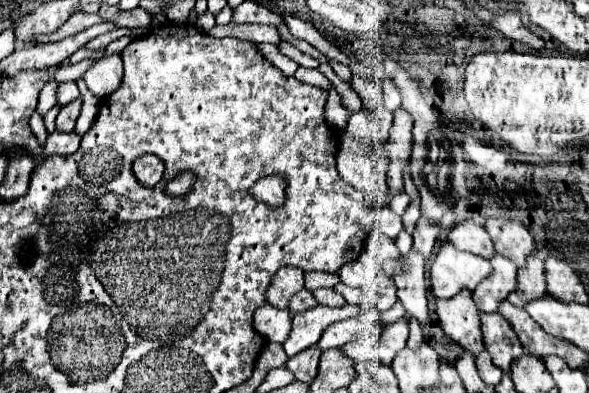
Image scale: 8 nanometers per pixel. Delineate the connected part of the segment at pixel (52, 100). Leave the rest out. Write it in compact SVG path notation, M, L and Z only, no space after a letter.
M50 78L50 82L46 82L46 86L40 90L38 108L36 108L36 112L40 116L44 116L56 104L56 86L58 86L58 82L54 78Z

